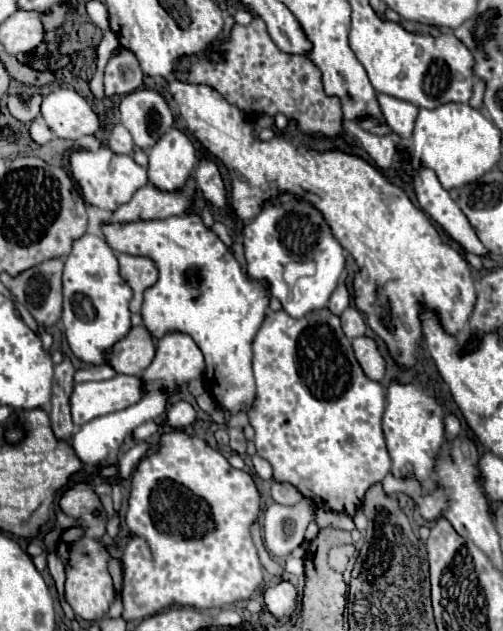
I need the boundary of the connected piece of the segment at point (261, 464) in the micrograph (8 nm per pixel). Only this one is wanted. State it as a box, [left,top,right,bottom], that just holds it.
[252,455,272,479]

